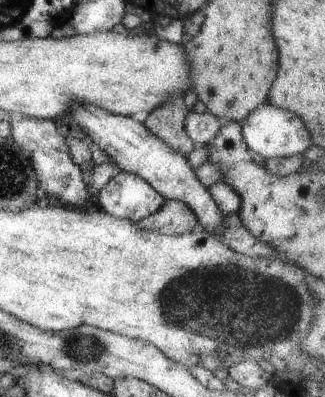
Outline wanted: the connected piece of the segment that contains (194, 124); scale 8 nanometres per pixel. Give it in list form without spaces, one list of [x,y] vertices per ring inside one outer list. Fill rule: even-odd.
[[[193,110],[186,115],[185,131],[196,146],[208,146],[216,138],[216,134],[224,124],[226,124],[224,120],[214,116],[208,110],[204,113]]]

